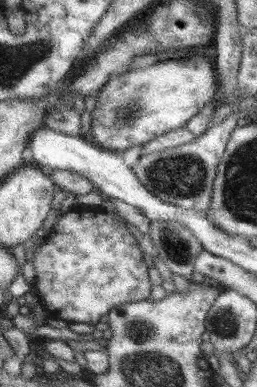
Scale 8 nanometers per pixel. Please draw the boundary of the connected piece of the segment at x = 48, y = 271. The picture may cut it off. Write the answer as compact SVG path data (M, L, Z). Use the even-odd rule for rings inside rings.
M100 209L95 211L67 211L66 213L59 215L56 218L55 223L50 228L50 231L42 239L40 246L37 247L36 252L31 259L32 266L36 271L36 277L33 284L35 286L36 296L38 300L43 304L43 307L47 310L47 318L55 318L64 320L66 322L84 322L84 324L95 324L98 318L107 313L113 306L119 304L126 304L127 302L148 299L150 294L151 284L148 281L148 274L146 273L147 265L142 259L142 251L136 244L134 237L126 230L122 223L120 216L111 217L109 213L103 212Z

